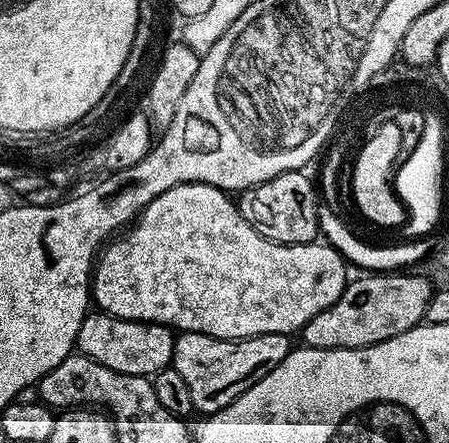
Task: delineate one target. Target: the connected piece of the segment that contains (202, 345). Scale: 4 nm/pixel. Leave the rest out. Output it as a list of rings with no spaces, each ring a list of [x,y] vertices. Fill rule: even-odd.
[[[186,330],[178,333],[173,339],[171,369],[179,372],[179,376],[183,376],[188,390],[191,391],[193,409],[198,415],[218,414],[220,410],[227,409],[239,396],[243,396],[243,392],[247,392],[247,388],[251,388],[256,382],[263,380],[263,376],[267,376],[267,372],[274,370],[289,355],[291,349],[289,342],[291,342],[291,338],[287,334],[264,334],[254,338],[216,338]]]

